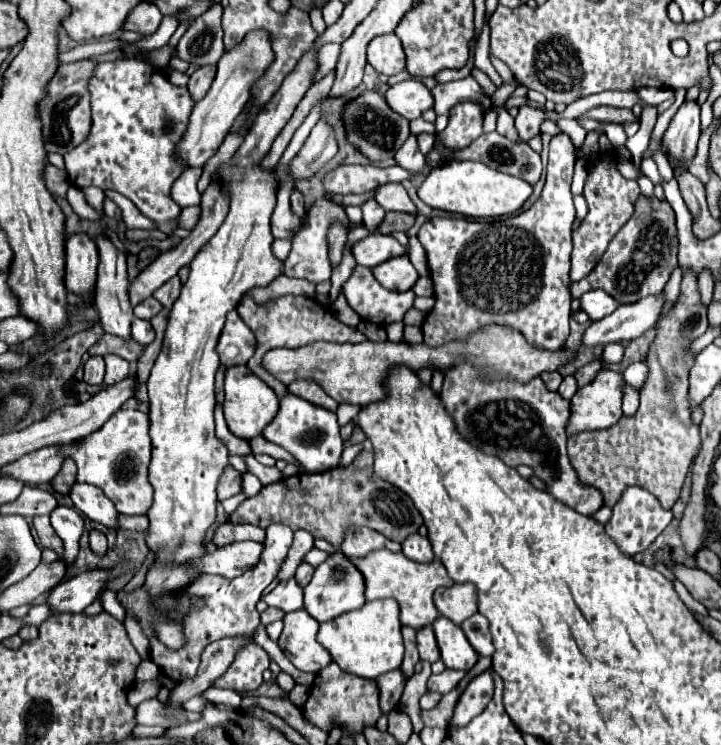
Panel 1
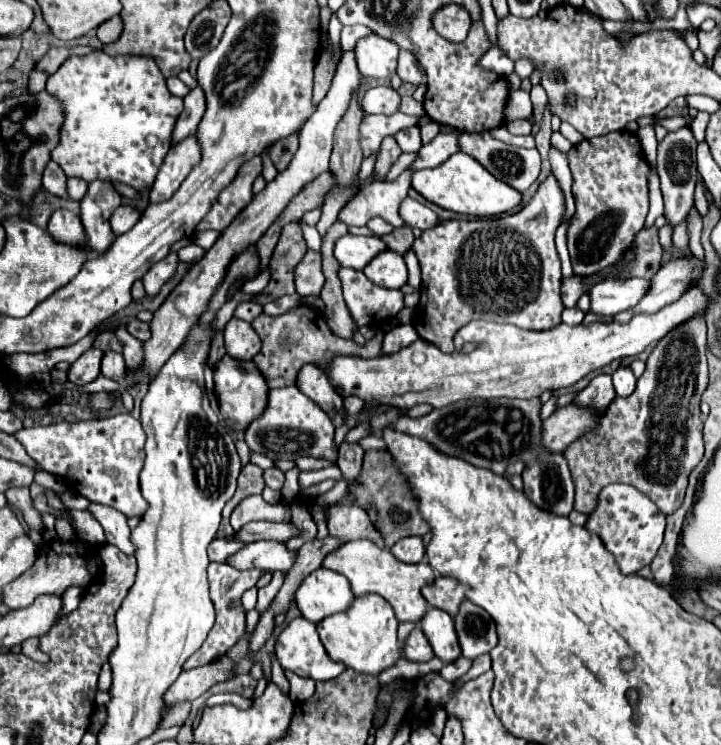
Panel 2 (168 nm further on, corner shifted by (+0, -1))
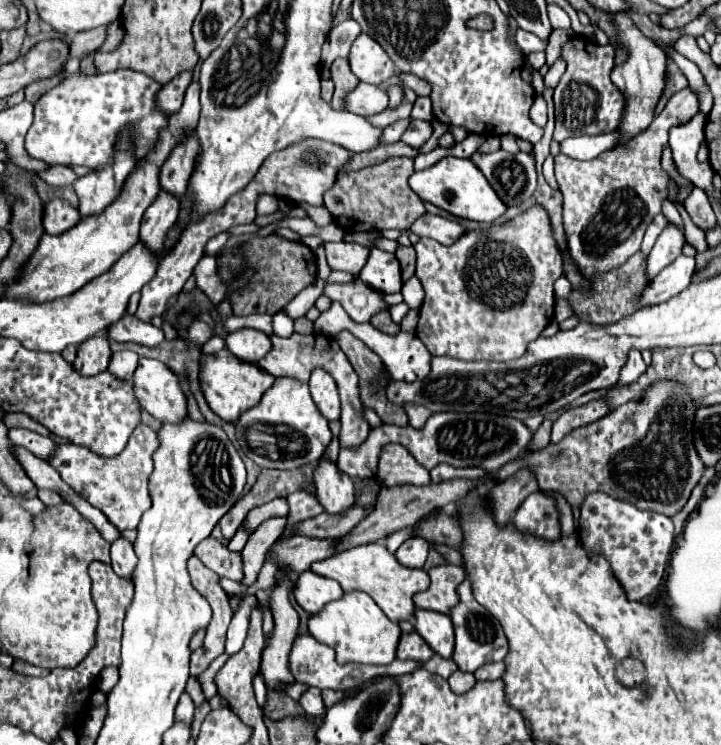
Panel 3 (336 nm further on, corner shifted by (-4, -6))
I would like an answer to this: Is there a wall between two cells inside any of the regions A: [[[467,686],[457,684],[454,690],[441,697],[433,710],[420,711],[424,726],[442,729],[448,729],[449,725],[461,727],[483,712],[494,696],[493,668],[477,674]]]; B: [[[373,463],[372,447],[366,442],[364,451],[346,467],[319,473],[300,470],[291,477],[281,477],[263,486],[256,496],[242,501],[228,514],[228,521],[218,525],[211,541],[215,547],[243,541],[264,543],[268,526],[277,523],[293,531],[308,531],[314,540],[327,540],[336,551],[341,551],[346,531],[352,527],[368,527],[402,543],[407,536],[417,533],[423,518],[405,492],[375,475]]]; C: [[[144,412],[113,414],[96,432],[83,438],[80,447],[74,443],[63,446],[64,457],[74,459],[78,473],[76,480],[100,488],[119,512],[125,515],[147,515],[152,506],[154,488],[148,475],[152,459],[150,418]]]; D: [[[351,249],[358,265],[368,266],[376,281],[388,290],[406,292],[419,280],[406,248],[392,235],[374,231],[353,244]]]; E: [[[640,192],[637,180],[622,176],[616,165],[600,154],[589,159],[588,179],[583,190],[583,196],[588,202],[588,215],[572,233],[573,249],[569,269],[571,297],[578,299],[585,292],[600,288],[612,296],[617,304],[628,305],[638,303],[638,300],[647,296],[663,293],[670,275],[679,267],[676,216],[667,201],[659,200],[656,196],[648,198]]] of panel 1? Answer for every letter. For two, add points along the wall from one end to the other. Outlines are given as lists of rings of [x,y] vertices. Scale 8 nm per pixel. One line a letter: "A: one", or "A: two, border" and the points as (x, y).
A: two, border (467, 687), (457, 699), (450, 720), (451, 724)
B: two, border (227, 522), (252, 523), (265, 530)
C: one
D: two, border (406, 255), (397, 255), (371, 269)
E: two, border (640, 193), (632, 204), (632, 213), (609, 241), (604, 253), (590, 272), (571, 283)

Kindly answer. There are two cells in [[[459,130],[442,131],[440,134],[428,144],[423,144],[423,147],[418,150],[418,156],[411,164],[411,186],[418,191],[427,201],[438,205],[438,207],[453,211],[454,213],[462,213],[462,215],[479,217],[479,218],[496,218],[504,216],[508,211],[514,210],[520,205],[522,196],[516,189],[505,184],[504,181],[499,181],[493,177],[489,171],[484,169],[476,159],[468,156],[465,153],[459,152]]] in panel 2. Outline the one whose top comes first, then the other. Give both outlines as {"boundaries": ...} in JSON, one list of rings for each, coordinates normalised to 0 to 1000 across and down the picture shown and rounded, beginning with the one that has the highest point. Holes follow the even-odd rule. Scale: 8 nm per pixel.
{"boundaries":[[[[637,174],[613,176],[594,193],[580,201],[580,209],[570,220],[570,231],[584,230],[584,227],[598,227],[616,219],[621,211],[637,205]]],[[[631,205],[616,219],[598,227],[584,227],[570,235],[570,250],[592,270],[607,278],[664,293],[688,293],[721,275],[724,263],[716,254],[684,238],[660,213],[645,205]]]]}

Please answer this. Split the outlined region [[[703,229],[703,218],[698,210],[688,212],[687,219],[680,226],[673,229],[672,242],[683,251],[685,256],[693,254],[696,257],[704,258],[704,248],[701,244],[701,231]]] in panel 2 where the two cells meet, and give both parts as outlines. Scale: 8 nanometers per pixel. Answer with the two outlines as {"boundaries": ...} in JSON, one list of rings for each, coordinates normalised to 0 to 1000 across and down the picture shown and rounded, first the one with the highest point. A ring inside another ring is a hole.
{"boundaries":[[[[961,278],[961,281],[954,285],[950,297],[953,299],[956,337],[965,345],[976,346],[976,333],[974,333],[972,328],[975,293],[968,287],[968,282]]],[[[949,297],[947,301],[943,301],[943,303],[938,305],[938,307],[933,309],[935,309],[932,313],[933,328],[943,336],[946,336],[950,344],[958,342],[954,329],[954,310],[951,297]]]]}

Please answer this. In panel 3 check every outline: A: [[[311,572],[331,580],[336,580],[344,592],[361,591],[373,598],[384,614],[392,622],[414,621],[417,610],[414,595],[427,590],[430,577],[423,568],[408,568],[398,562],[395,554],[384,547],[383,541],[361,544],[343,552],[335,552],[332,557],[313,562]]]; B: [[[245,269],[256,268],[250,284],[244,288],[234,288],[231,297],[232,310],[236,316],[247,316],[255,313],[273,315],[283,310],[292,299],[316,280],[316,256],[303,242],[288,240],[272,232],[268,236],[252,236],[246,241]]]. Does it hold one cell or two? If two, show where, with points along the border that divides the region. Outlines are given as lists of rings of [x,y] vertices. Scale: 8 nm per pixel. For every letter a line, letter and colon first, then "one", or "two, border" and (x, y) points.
A: one
B: one

